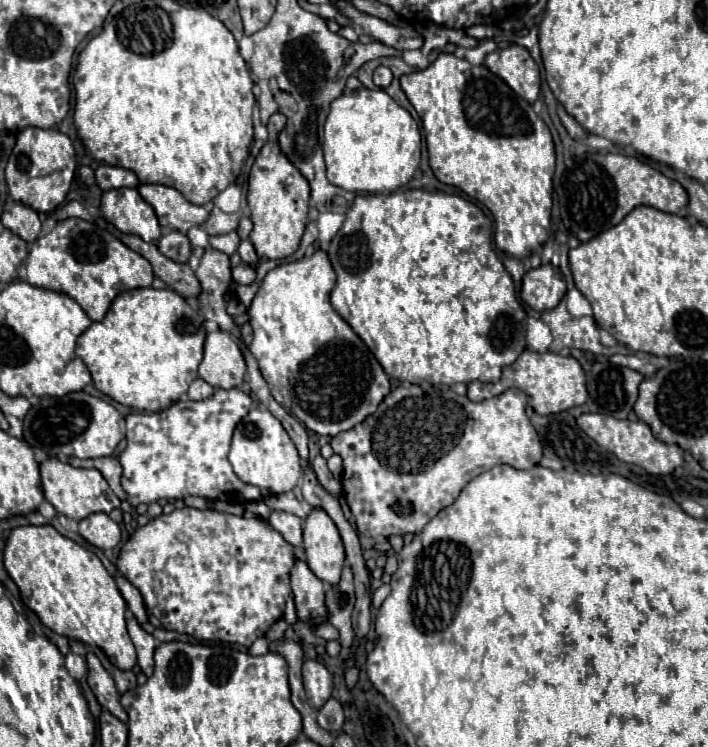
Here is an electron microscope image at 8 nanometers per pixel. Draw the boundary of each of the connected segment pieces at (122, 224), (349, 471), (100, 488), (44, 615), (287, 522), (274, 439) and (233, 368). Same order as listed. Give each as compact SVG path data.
M118 188L102 194L102 216L124 234L136 234L144 242L156 244L160 238L160 226L154 208L142 200L134 188Z
M404 384L404 386L398 386L394 388L384 400L382 404L378 406L378 410L374 414L370 414L364 422L360 422L358 426L354 426L352 430L346 430L338 436L334 436L330 440L330 446L336 454L342 456L344 460L344 476L342 476L342 488L344 488L344 498L354 514L354 520L356 520L356 528L360 534L368 536L368 538L378 538L378 536L392 536L392 534L398 534L398 536L404 536L404 534L418 534L422 532L422 528L446 506L450 506L458 494L462 492L462 488L472 480L476 478L478 474L498 466L498 464L508 464L516 470L530 470L534 466L540 464L542 460L542 446L540 446L540 438L534 430L534 426L530 424L528 416L526 416L526 398L522 394L514 394L516 390L506 390L504 394L498 394L490 400L484 400L484 402L470 402L466 396L458 396L454 394L450 388L434 388L430 392L424 392L420 386L412 386L412 384Z
M48 458L46 462L40 464L40 474L42 474L42 488L44 488L46 500L58 510L58 514L64 514L76 522L88 518L90 514L96 514L96 512L110 514L114 508L120 508L118 496L110 490L104 476L94 468L90 468L90 470L72 468L70 464L66 464L58 458Z
M50 524L18 526L6 540L4 566L20 588L24 604L36 612L44 626L56 634L104 650L120 670L132 670L136 666L136 650L126 630L126 600L116 580L92 552L62 536Z
M272 512L270 516L270 526L276 528L292 546L302 544L302 522L298 516L288 514L288 512Z
M260 406L252 408L248 416L238 422L228 460L242 482L258 486L262 490L270 490L274 494L290 492L302 476L302 460L288 432L278 422L278 418L274 418L266 408Z
M218 330L206 336L204 360L198 374L210 386L224 390L238 388L244 382L246 362L236 340L228 332Z

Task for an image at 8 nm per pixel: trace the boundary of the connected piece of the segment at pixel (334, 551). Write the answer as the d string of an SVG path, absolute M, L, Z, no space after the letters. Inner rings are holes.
M312 510L304 524L304 550L310 570L326 584L336 586L344 566L344 546L338 528L324 510Z

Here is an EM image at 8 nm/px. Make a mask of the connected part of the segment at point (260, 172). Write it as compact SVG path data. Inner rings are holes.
M276 112L270 116L268 122L268 142L266 146L260 150L250 178L248 178L248 206L250 206L250 220L254 222L254 228L250 232L250 242L254 244L254 250L260 258L268 258L268 260L282 260L288 258L290 254L294 254L300 246L306 222L308 222L308 202L310 202L310 186L308 182L302 178L302 174L298 174L298 170L294 170L294 166L290 166L290 160L280 154L278 148L278 132L286 126L286 116ZM294 174L294 184L286 184L286 180Z

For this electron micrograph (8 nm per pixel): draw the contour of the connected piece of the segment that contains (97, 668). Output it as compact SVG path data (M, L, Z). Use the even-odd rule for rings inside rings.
M88 652L86 662L88 662L88 684L94 692L94 696L98 698L100 706L104 710L108 710L110 714L114 714L118 720L128 722L128 716L126 716L124 708L120 706L120 694L114 686L112 676L102 668L102 664L94 652Z

